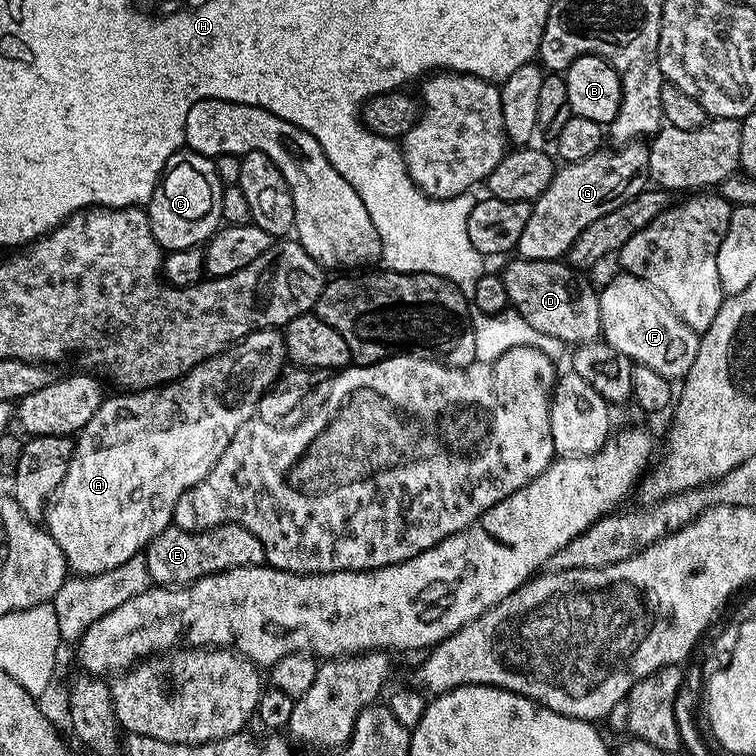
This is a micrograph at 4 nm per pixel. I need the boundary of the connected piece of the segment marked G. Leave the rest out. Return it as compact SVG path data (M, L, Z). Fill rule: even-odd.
M633 142L631 144L622 144L615 149L617 152L608 152L601 150L590 154L590 158L582 158L573 164L565 163L557 167L556 177L546 186L546 190L532 201L530 210L530 219L522 229L522 238L518 238L514 252L521 260L559 260L567 257L570 246L590 226L590 222L598 222L602 214L610 214L610 210L618 210L622 202L630 202L634 194L645 191L649 183L648 175L648 144L644 142Z

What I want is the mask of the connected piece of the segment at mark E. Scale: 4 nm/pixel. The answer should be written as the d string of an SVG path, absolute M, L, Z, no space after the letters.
M223 524L210 530L191 532L175 526L162 530L148 543L142 555L149 570L151 583L166 588L183 588L207 576L229 572L232 568L258 568L266 561L262 542L246 526Z

